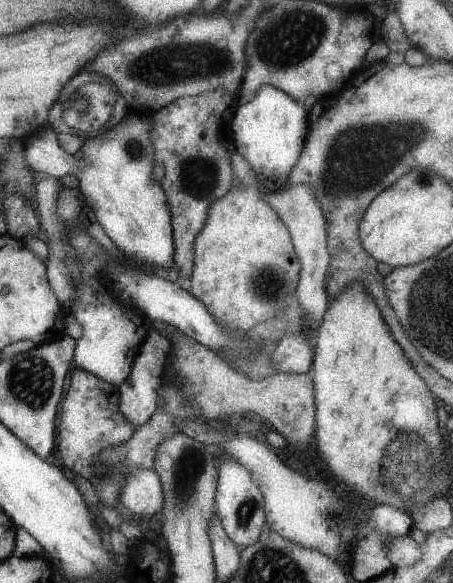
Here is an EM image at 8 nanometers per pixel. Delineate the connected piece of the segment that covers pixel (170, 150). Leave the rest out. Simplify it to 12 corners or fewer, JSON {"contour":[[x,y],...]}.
{"contour":[[223,88],[152,113],[173,268],[231,188],[234,97]]}

